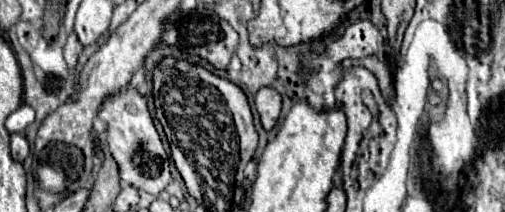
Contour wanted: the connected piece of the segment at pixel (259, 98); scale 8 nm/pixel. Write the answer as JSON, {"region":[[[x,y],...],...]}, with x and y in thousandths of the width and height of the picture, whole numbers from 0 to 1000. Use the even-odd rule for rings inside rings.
{"region":[[[519,410],[507,439],[503,486],[507,486],[507,524],[515,542],[515,571],[519,571],[523,618],[539,618],[543,590],[547,590],[547,571],[550,571],[554,505],[558,505],[554,448],[539,410]]]}

